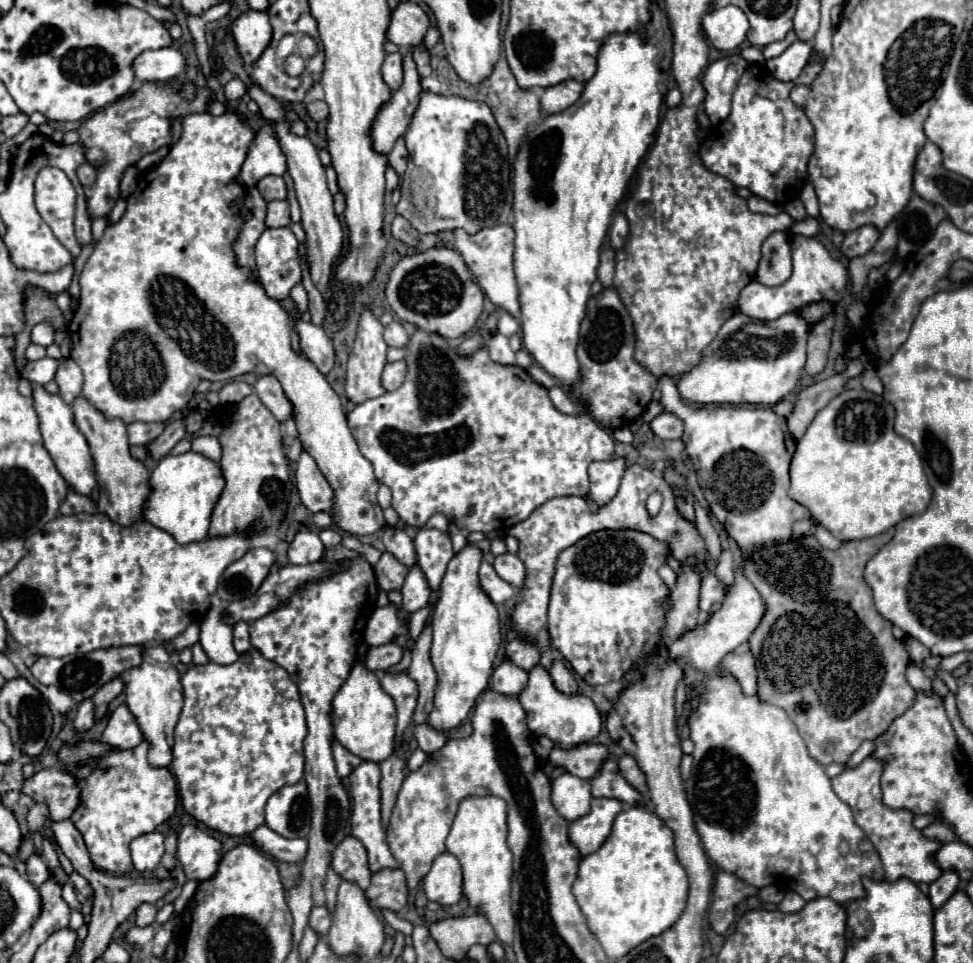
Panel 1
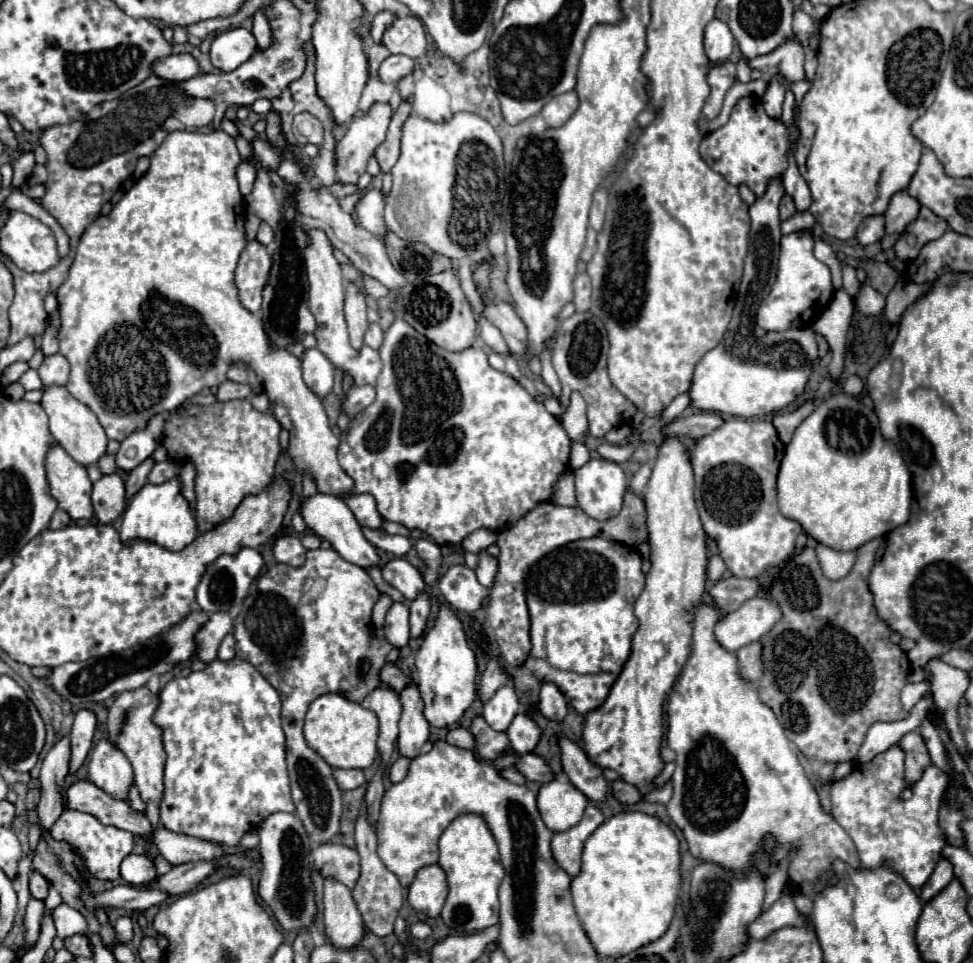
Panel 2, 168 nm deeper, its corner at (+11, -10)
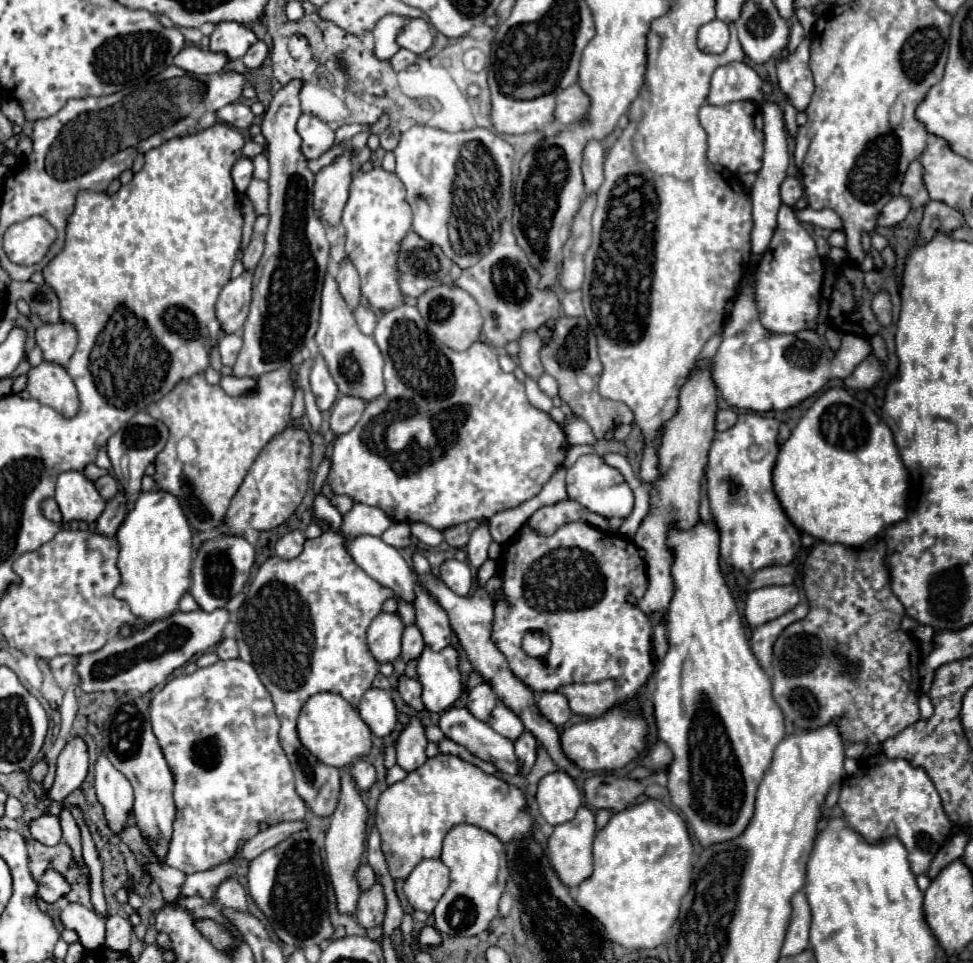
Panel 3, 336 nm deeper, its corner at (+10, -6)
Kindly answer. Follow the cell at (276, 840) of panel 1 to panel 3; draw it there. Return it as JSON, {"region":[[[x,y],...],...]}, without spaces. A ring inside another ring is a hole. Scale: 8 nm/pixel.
{"region":[[[361,865],[359,871],[357,871],[357,879],[359,879],[361,891],[367,891],[375,885],[375,871],[369,865]]]}

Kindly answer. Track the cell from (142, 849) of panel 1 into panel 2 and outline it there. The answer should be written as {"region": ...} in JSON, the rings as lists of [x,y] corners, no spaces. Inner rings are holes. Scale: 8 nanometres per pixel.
{"region":[[[130,853],[124,857],[120,865],[120,875],[124,881],[132,885],[148,885],[156,879],[156,869],[154,869],[154,863],[146,855]]]}

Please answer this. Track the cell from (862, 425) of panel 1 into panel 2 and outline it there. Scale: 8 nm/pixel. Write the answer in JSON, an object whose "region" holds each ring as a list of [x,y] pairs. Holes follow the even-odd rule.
{"region":[[[832,395],[820,403],[794,431],[792,441],[784,451],[778,473],[778,509],[784,517],[798,521],[812,539],[826,547],[854,551],[860,545],[882,537],[890,529],[904,525],[910,517],[910,501],[910,471],[894,451],[894,445],[884,441],[876,413],[852,395]]]}

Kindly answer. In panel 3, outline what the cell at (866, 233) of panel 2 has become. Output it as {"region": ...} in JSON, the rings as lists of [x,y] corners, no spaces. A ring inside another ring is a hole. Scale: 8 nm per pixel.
{"region":[[[905,195],[893,197],[881,211],[879,227],[889,227],[889,225],[901,223],[909,211],[911,211],[911,199],[909,197],[905,197]]]}

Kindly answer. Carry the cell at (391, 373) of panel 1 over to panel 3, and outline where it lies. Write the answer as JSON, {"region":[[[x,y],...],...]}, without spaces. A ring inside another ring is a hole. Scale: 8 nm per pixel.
{"region":[[[341,397],[337,403],[331,411],[331,431],[339,437],[349,433],[357,425],[365,409],[365,401],[359,401],[357,397]]]}

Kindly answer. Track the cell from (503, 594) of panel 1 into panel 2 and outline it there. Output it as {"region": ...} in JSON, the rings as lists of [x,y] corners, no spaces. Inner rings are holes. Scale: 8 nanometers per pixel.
{"region":[[[452,565],[438,583],[444,599],[458,611],[474,613],[480,609],[484,599],[488,599],[490,591],[482,587],[476,579],[474,569],[466,565]]]}

